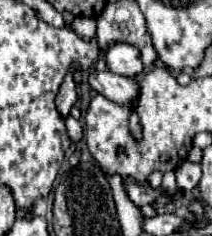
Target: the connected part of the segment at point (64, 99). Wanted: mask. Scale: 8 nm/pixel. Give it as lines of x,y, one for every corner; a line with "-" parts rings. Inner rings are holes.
73,63
71,65
71,69
69,69
69,73
67,73
67,77
65,77
65,81
63,81
63,85
61,85
61,89
59,89
59,93
57,93
57,99
55,99
55,103
57,103
57,109
59,109
59,113
63,115
63,117
67,117
69,115
69,109
73,107
73,103
77,101
77,95
75,95
75,83
71,83
71,79
73,79
73,73
75,71
81,71
81,67
79,67
79,63

